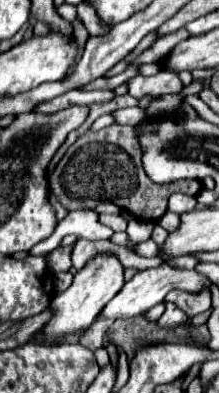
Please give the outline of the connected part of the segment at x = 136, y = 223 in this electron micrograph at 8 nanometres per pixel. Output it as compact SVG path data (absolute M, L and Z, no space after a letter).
M134 219L134 221L128 221L128 249L134 251L136 245L148 241L152 237L152 231L154 231L156 223L154 221L142 221L142 219Z

